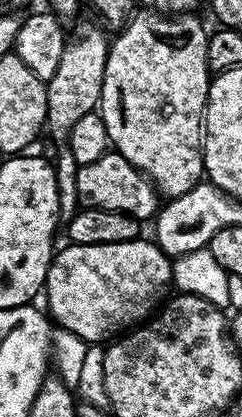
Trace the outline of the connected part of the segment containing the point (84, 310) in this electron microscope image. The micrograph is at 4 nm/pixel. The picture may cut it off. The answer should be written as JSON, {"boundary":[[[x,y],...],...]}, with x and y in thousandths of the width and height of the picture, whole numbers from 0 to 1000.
{"boundary":[[[599,571],[492,578],[492,588],[285,583],[256,602],[248,595],[219,614],[219,633],[202,638],[178,691],[178,717],[202,724],[194,746],[215,772],[248,791],[310,799],[368,827],[417,820],[430,825],[603,772],[653,743],[669,719],[702,705],[715,688],[715,621],[674,607],[645,578]]]}

